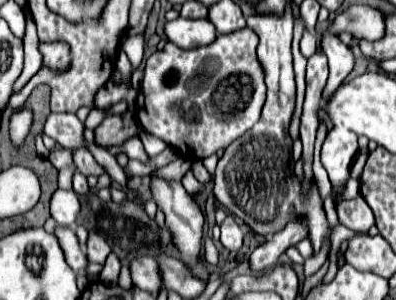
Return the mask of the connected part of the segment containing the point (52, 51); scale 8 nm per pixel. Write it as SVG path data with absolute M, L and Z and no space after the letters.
M39 41L39 51L43 57L41 67L49 67L55 73L67 71L71 63L71 51L65 41L53 41L53 43L43 43Z

